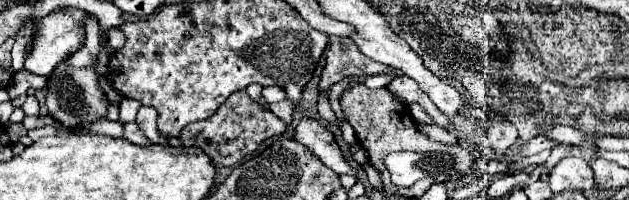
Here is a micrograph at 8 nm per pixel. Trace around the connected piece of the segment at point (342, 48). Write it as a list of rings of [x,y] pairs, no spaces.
[[[329,37],[327,63],[321,75],[319,91],[329,97],[329,89],[343,79],[357,79],[361,75],[377,75],[377,73],[393,73],[391,67],[381,65],[359,51],[359,47],[351,39]]]

